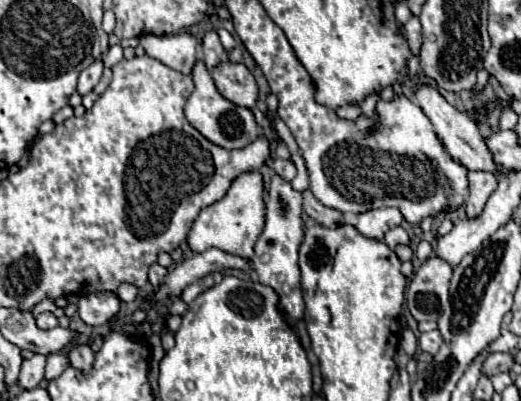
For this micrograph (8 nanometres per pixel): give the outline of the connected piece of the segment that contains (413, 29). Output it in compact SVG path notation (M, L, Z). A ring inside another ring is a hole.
M412 16L412 20L408 24L404 24L404 32L406 32L406 38L408 38L408 46L414 54L418 54L420 46L422 46L422 26L418 22L416 16Z

